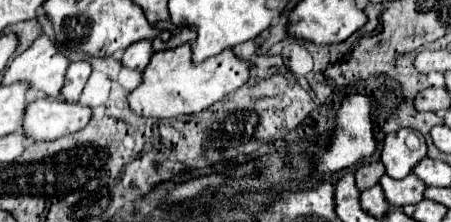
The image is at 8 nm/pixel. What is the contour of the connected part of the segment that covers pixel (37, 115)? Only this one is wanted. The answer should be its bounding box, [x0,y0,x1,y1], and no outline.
[22,98,90,142]

